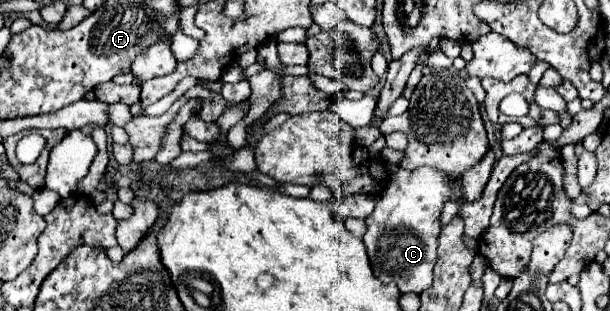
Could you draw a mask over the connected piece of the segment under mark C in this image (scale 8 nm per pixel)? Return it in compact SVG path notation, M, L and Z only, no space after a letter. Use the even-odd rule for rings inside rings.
M418 168L416 172L398 170L390 178L374 212L366 218L368 230L362 238L366 244L372 270L380 282L384 284L394 282L400 288L400 292L418 292L418 294L432 284L432 268L436 262L436 246L440 234L440 212L442 204L448 198L450 198L450 180L448 176L444 176L444 172L436 172L436 168Z

